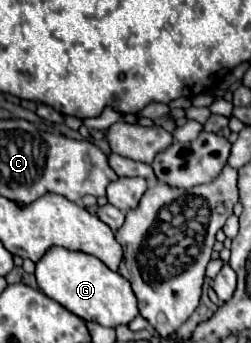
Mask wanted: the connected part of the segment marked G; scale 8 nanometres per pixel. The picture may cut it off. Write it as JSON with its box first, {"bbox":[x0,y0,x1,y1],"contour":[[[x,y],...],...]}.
{"bbox":[36,247,140,327],"contour":[[[52,247],[36,263],[36,281],[44,295],[58,301],[62,307],[82,317],[84,321],[94,321],[106,327],[118,327],[128,325],[140,313],[130,281],[124,279],[120,273],[108,269],[100,259],[88,253]]]}

